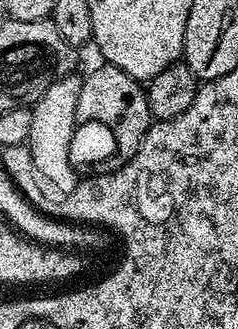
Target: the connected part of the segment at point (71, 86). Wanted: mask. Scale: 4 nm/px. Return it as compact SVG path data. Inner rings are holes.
M78 74L66 75L53 81L45 93L31 107L33 129L29 129L26 144L33 157L33 171L47 183L52 183L59 190L60 196L67 195L75 188L77 167L71 163L69 145L77 126L77 97L81 93L82 78Z

